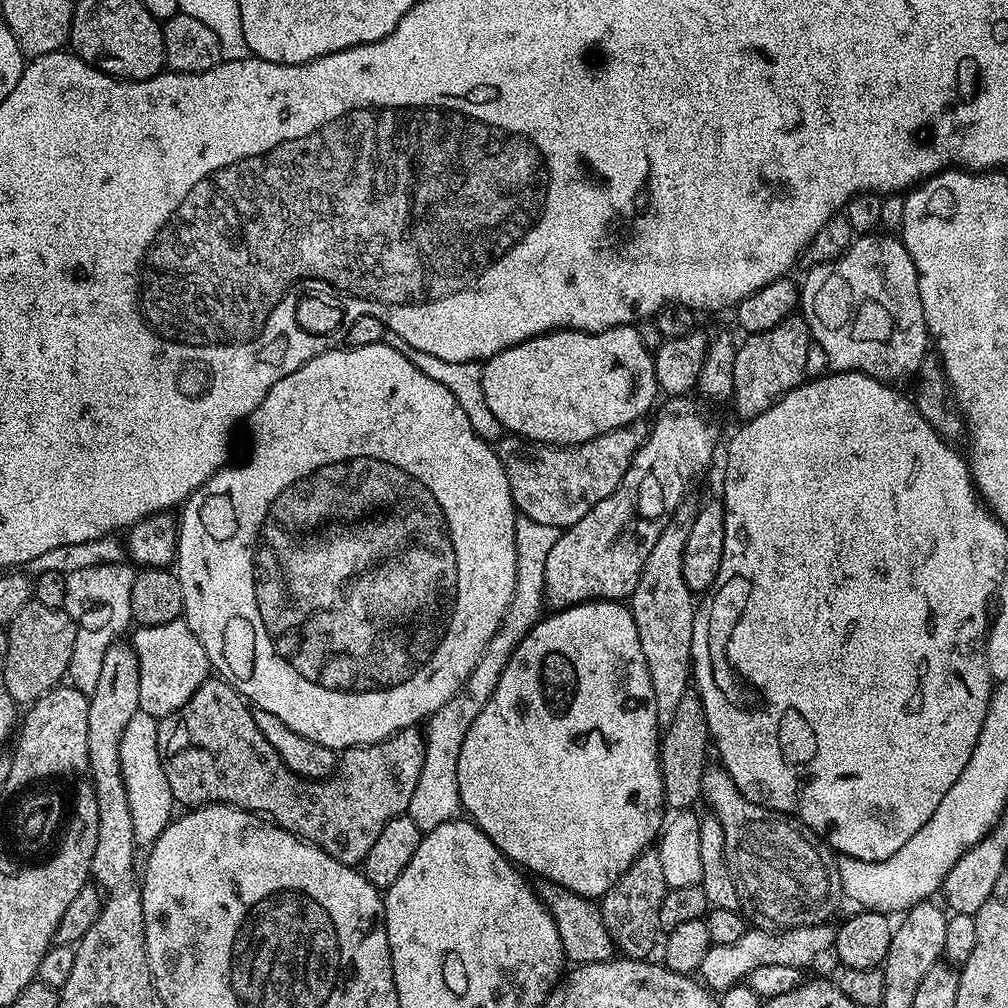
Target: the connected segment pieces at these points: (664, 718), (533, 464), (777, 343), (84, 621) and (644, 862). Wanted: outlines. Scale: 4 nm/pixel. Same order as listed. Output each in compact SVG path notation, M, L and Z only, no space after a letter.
M692 498L685 499L684 503L676 507L676 513L672 515L672 521L666 526L666 530L658 538L658 542L654 542L654 550L650 550L650 558L646 558L646 566L642 566L642 574L638 578L638 586L634 586L630 597L630 607L632 609L632 617L634 618L634 626L638 626L638 642L642 642L642 658L646 658L646 670L650 670L650 682L654 686L654 706L658 710L658 722L661 729L670 726L671 719L674 718L678 702L682 700L685 693L690 690L690 677L692 675L692 641L694 633L697 631L698 620L696 624L696 608L692 605L694 593L686 586L686 578L682 578L682 550L686 548L686 538L690 538L690 526L694 526L694 518L696 517L697 501L692 501Z
M639 419L618 430L610 430L593 440L567 446L543 444L515 434L501 436L495 441L494 447L502 462L502 470L506 470L506 482L510 482L510 494L516 503L517 513L530 518L536 524L554 526L561 530L578 522L578 518L586 518L586 514L590 514L590 510L594 510L594 506L598 506L602 498L610 498L618 482L622 482L622 474L626 474L634 454L644 445L644 439L648 436L649 425L644 423L643 419Z
M803 315L787 316L774 330L753 332L739 341L734 358L734 386L730 404L736 407L741 421L758 418L778 403L790 390L806 380L806 350L814 343Z
M128 562L106 566L91 566L67 575L65 604L63 609L72 617L76 626L74 654L70 658L68 676L71 687L90 694L98 686L98 674L102 674L102 654L117 643L120 631L133 623L130 610L130 590L134 586L136 572Z
M645 850L641 852L640 856L633 862L633 864L630 865L630 867L626 870L626 874L622 874L618 878L618 882L616 885L614 885L613 888L610 889L602 897L602 899L599 901L600 905L600 913L602 914L602 918L606 922L606 930L610 934L610 938L612 939L615 951L617 953L623 954L627 959L630 960L646 960L649 959L653 954L651 953L652 951L655 950L657 951L658 948L658 940L656 944L656 932L659 933L661 931L661 926L660 926L660 919L658 918L658 910L662 910L662 898L664 897L665 892L668 891L668 887L666 886L666 877L662 875L662 862L658 858L658 854L656 853L655 850Z

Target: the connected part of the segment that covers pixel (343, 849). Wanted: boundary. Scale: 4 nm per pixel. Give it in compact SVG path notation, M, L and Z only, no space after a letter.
M209 678L178 711L157 723L158 754L166 782L170 782L173 801L177 805L188 804L184 806L235 804L247 812L263 814L278 827L315 844L338 862L359 865L370 854L370 846L374 846L378 834L382 834L382 826L390 818L407 813L410 798L414 798L414 789L418 786L418 774L422 772L424 732L419 727L407 728L377 744L343 749L332 775L324 780L307 780L294 774L278 758L274 746L262 738L262 730L258 730L252 713L244 697L227 680Z

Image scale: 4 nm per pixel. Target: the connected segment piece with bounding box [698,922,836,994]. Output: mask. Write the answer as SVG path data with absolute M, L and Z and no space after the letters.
M828 922L811 924L810 926L802 926L801 928L791 928L785 932L767 932L761 928L749 927L742 934L742 938L738 938L738 942L713 944L709 948L706 958L702 958L698 969L698 976L713 993L719 994L728 988L733 988L736 984L747 981L751 972L758 970L758 966L794 966L801 970L807 969L807 964L814 963L827 948L829 951L835 943L836 928Z

